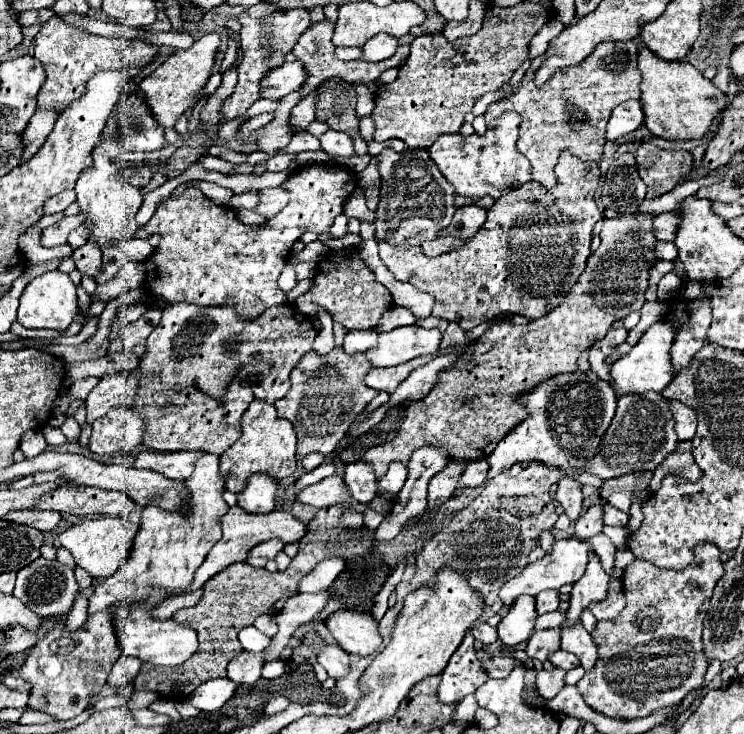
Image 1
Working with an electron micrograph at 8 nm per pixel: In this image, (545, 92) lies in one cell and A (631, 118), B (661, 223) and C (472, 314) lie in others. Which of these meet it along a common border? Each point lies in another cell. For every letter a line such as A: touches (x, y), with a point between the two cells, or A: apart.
A: touches (612, 111)
B: apart
C: touches (556, 164)

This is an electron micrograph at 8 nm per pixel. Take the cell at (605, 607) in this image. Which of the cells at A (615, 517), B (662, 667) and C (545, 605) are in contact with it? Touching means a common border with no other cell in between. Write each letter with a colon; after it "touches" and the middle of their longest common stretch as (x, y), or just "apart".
A: apart
B: touches (625, 603)
C: apart

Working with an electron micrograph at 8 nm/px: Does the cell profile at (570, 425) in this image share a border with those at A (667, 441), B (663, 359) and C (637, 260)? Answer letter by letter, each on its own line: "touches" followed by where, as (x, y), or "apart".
A: touches (604, 434)
B: touches (613, 388)
C: touches (524, 405)

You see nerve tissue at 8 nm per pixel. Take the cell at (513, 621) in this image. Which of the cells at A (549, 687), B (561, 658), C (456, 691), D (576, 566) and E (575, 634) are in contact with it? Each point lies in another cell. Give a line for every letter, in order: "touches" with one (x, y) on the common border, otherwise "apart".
A: apart
B: apart
C: apart
D: touches (517, 596)
E: apart

